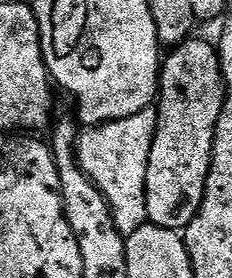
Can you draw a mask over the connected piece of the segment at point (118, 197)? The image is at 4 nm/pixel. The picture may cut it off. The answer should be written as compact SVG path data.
M151 105L132 113L132 117L120 117L116 121L102 123L98 127L86 127L78 136L78 164L86 176L104 193L110 211L114 214L116 229L124 236L136 233L147 223L146 174L148 153L158 128L158 108Z

